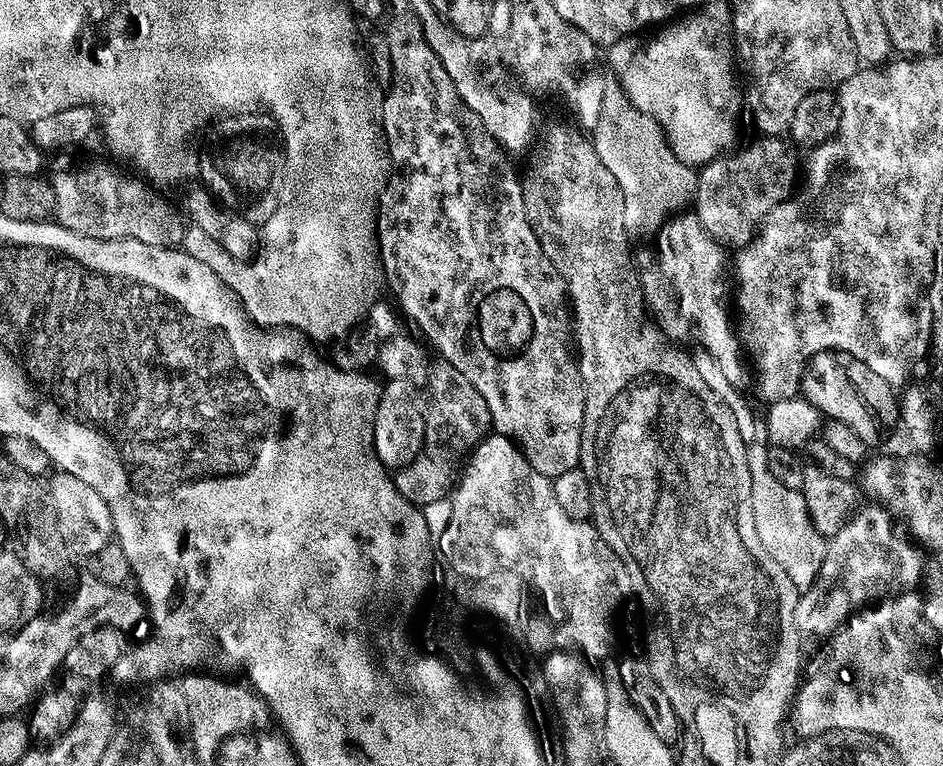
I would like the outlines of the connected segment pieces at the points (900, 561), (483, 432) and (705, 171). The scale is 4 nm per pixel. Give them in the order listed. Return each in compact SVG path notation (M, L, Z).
M872 508L851 517L827 545L814 582L800 598L801 610L796 624L801 633L830 638L850 617L867 607L866 604L895 599L913 591L921 583L924 574L921 554L904 546L892 530L891 517L882 508Z
M445 371L441 380L432 384L432 393L428 401L422 404L424 413L424 444L411 462L395 473L396 489L406 502L423 506L430 502L445 499L453 491L458 480L458 473L466 457L480 441L489 435L492 419L490 410L478 394L463 378L455 372Z
M764 138L761 141L749 148L737 147L719 159L711 160L699 169L696 178L696 221L707 236L721 246L732 247L732 250L742 248L752 239L764 215L786 194L788 160L784 157L782 140Z

